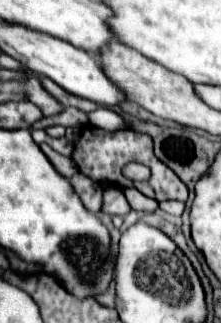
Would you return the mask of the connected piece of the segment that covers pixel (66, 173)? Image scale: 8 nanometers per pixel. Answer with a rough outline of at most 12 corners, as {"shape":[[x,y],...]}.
{"shape":[[47,143],[41,151],[63,177],[77,173],[71,157],[53,151]]}

